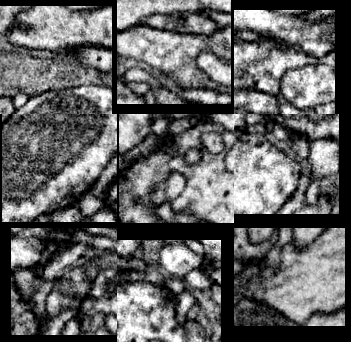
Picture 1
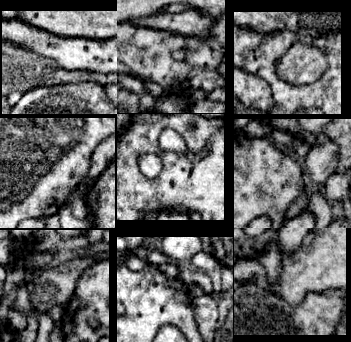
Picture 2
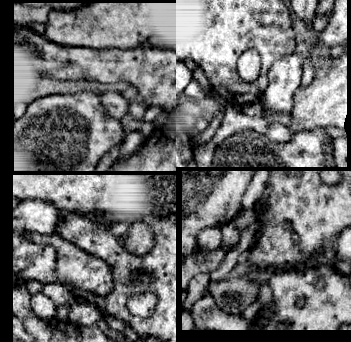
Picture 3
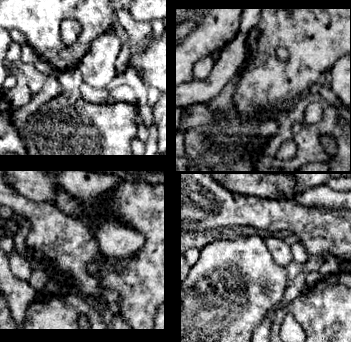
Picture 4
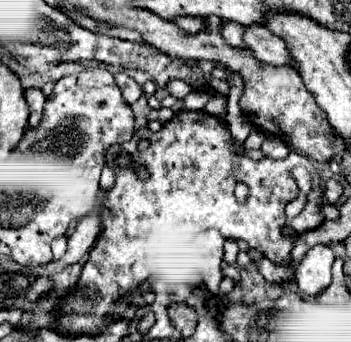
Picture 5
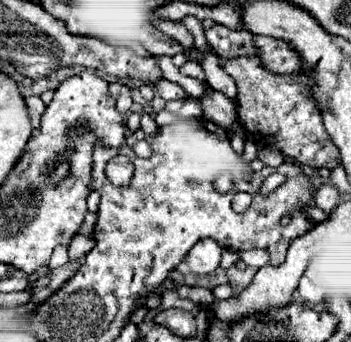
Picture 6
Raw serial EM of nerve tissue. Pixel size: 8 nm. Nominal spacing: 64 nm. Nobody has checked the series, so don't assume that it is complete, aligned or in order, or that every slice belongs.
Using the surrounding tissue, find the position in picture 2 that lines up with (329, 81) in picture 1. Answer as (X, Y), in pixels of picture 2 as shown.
(317, 60)

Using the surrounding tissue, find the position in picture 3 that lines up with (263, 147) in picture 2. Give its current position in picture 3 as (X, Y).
(92, 331)

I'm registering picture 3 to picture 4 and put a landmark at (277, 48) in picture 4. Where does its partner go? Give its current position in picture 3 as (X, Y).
(282, 220)

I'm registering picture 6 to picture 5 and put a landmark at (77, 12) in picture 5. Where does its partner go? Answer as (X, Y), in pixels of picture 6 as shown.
(73, 22)

